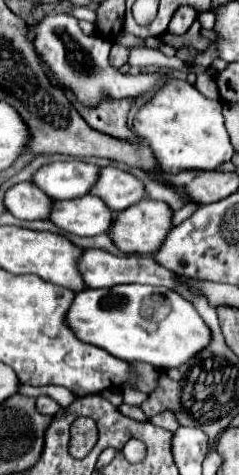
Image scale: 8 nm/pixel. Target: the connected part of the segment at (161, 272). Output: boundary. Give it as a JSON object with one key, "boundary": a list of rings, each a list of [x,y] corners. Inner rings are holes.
{"boundary":[[[86,249],[82,259],[80,259],[80,271],[82,277],[86,281],[88,287],[96,289],[96,287],[114,287],[114,285],[122,285],[122,283],[146,283],[146,285],[162,285],[168,289],[176,289],[178,279],[172,271],[168,271],[166,267],[160,267],[160,263],[156,263],[150,255],[124,255],[116,256],[102,249]]]}

